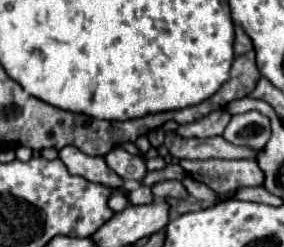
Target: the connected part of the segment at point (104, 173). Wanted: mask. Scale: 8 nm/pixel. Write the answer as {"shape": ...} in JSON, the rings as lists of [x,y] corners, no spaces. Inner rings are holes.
{"shape":[[[62,148],[60,150],[60,160],[66,164],[68,172],[74,176],[82,176],[88,182],[96,182],[108,188],[120,188],[122,186],[122,178],[112,172],[106,162],[100,156],[88,156],[84,152],[80,152],[78,148]]]}

